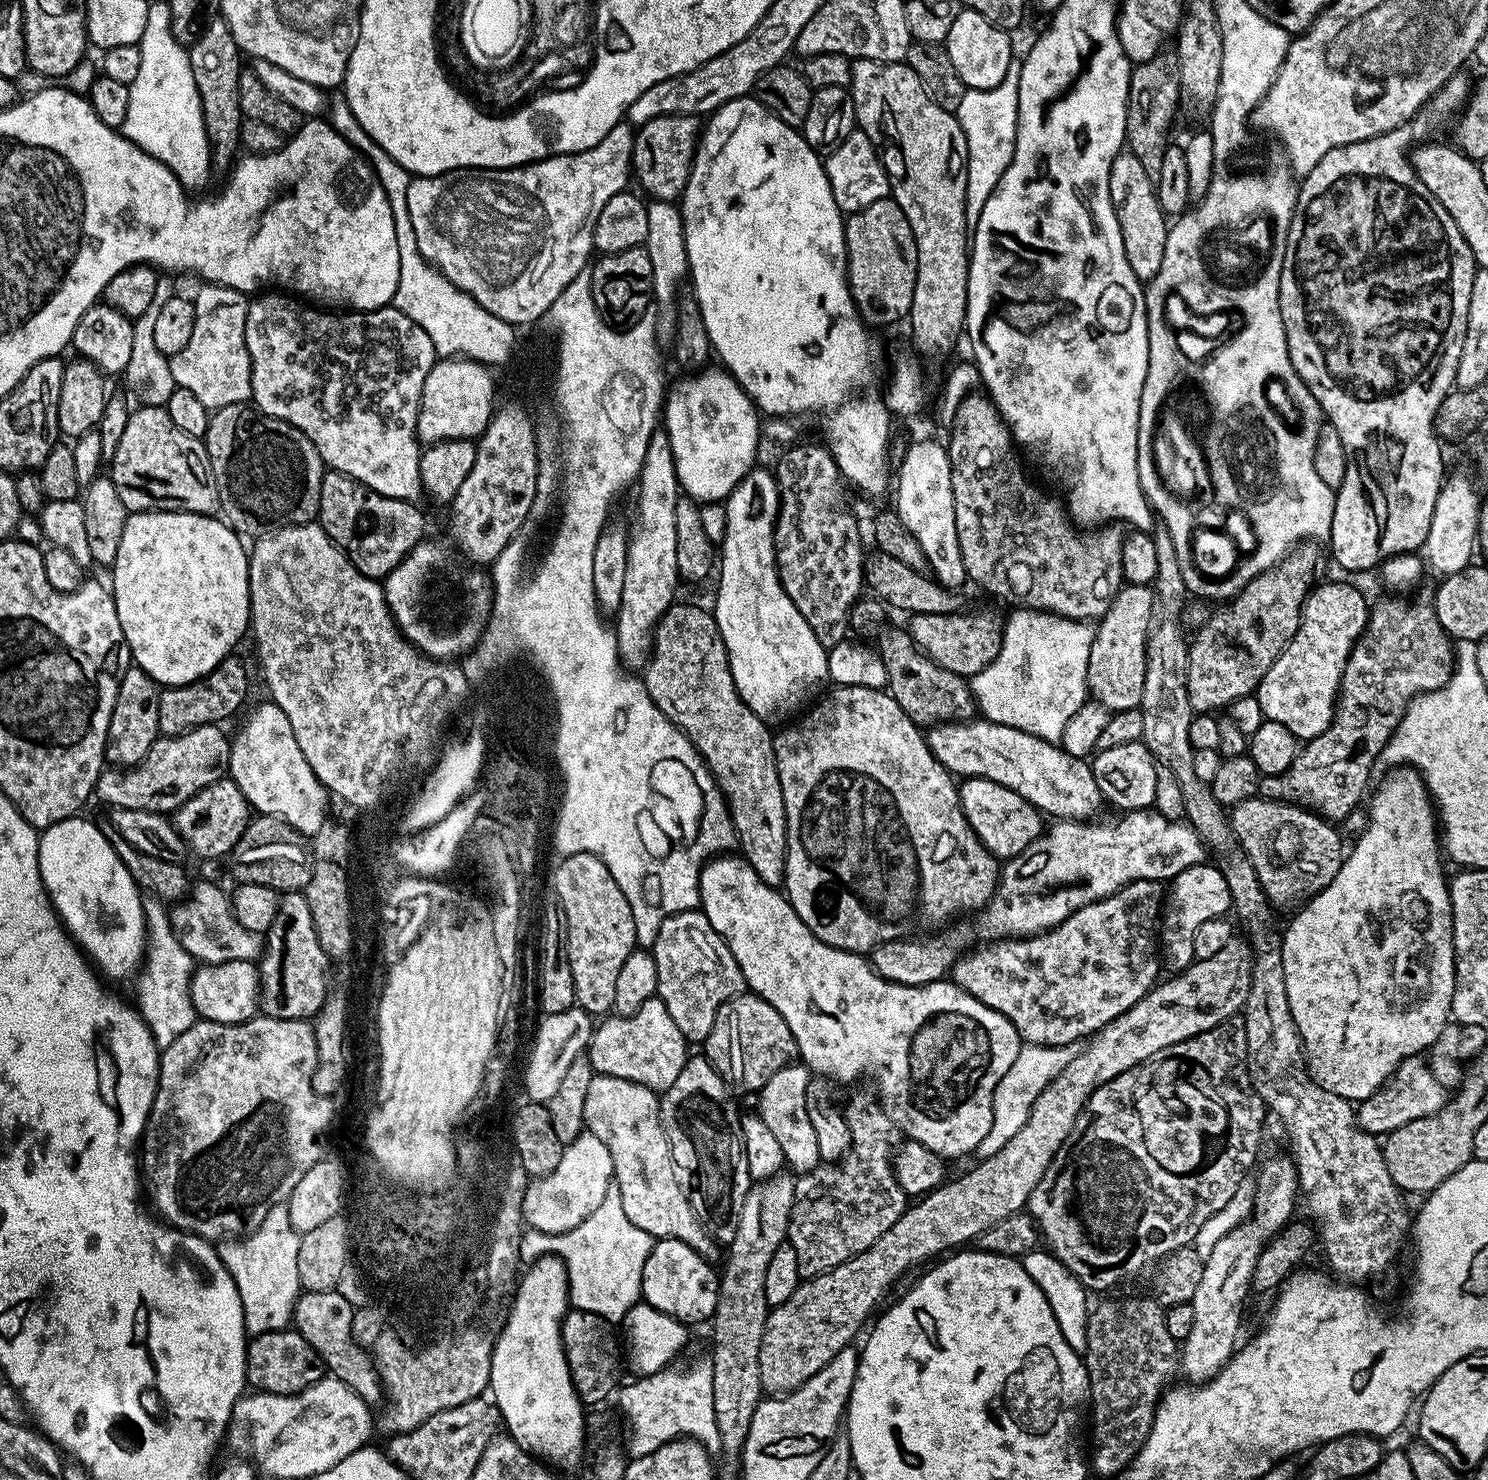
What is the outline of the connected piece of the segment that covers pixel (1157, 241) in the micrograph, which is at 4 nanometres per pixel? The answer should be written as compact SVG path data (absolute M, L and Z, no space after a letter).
M1121 151L1120 155L1112 159L1110 198L1116 205L1116 217L1122 230L1130 270L1134 270L1141 282L1153 280L1162 266L1162 254L1166 254L1170 224L1160 208L1155 183L1148 177L1146 170L1142 170L1142 162L1138 162L1136 155L1130 151Z

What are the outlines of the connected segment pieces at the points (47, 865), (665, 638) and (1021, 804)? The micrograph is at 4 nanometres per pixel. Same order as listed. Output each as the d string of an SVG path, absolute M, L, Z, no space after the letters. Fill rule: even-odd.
M80 819L63 820L39 833L38 866L44 888L68 935L109 981L124 980L127 976L135 977L145 958L142 893L136 887L134 878L130 878L126 866L118 858L110 842L99 832L97 825L92 820Z
M673 602L666 610L666 614L662 614L662 618L656 623L656 630L652 634L652 650L648 658L647 664L642 669L642 679L644 689L650 694L650 698L658 706L658 710L662 710L662 714L666 714L666 718L675 728L679 728L684 733L684 737L691 742L698 750L698 754L703 758L705 766L712 771L712 777L716 779L716 784L720 787L720 792L724 796L724 801L728 804L728 813L732 819L732 825L736 831L736 839L738 841L739 851L742 858L754 870L754 874L758 874L758 878L762 878L762 882L766 882L770 887L779 889L784 882L784 871L786 870L786 850L788 849L788 827L786 826L786 810L784 809L784 799L782 798L782 782L778 778L778 766L776 765L776 755L774 754L774 732L765 721L757 718L750 710L750 706L746 706L746 702L738 694L736 683L732 677L730 670L730 662L728 661L728 651L722 642L722 634L716 625L716 617L711 611L708 612L704 608L699 608L696 604L680 604Z
M965 779L959 785L960 809L968 819L968 827L986 846L986 850L997 858L1017 856L1030 842L1034 842L1042 831L1042 813L1022 794L1014 794L1006 786L989 780Z

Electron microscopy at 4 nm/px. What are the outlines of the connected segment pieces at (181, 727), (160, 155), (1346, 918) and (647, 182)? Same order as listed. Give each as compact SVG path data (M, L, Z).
M233 654L226 657L210 674L193 684L161 687L158 698L160 736L181 736L203 724L220 724L244 704L248 696L248 668Z
M149 3L146 30L139 46L142 67L130 85L130 110L126 110L122 134L166 165L185 190L204 188L214 176L212 148L208 144L198 86L194 86L194 70L190 70L188 48L174 38L167 3Z
M1396 766L1391 769L1392 772L1380 785L1371 793L1372 805L1368 808L1368 824L1369 828L1361 834L1356 840L1356 845L1351 845L1350 851L1344 857L1344 865L1342 870L1338 870L1338 874L1334 878L1334 882L1330 882L1330 886L1326 886L1317 896L1312 897L1299 909L1300 912L1288 924L1288 929L1282 932L1282 966L1286 974L1286 994L1290 998L1290 1010L1294 1014L1294 1022L1300 1031L1300 1037L1304 1043L1304 1050L1308 1058L1308 1068L1312 1071L1312 1076L1324 1087L1330 1090L1330 1094L1338 1094L1344 1100L1359 1102L1370 1098L1370 1094L1374 1094L1381 1086L1383 1086L1389 1076L1400 1067L1400 1063L1408 1056L1419 1056L1425 1050L1431 1049L1432 1043L1438 1038L1438 1034L1442 1034L1442 1030L1450 1023L1450 1013L1452 1011L1452 995L1454 994L1454 982L1456 981L1456 967L1454 966L1454 950L1452 949L1452 907L1450 906L1450 894L1448 893L1449 881L1444 880L1444 868L1440 865L1440 856L1442 860L1442 840L1438 835L1438 817L1436 809L1432 802L1432 797L1428 794L1428 788L1424 785L1424 779L1420 773L1411 766Z
M678 114L650 118L650 122L635 129L636 141L632 151L632 172L634 180L641 184L652 200L675 201L684 193L690 178L692 160L696 156L696 145L702 135L702 124L695 116Z

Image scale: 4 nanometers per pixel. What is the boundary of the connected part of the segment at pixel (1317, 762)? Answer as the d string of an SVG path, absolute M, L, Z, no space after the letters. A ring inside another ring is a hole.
M1388 594L1385 600L1380 600L1377 604L1371 605L1368 613L1368 625L1364 627L1364 632L1357 640L1356 645L1352 647L1350 658L1344 667L1344 673L1340 679L1340 690L1336 697L1336 715L1330 727L1320 736L1315 736L1313 740L1307 741L1299 749L1298 755L1294 758L1294 762L1290 766L1290 770L1283 776L1265 776L1261 779L1259 795L1269 800L1285 800L1295 802L1313 812L1318 816L1324 817L1329 822L1341 822L1356 808L1356 803L1365 796L1369 791L1368 779L1372 776L1372 767L1377 767L1380 759L1380 752L1388 744L1388 740L1394 734L1395 728L1402 722L1404 711L1416 696L1426 694L1438 690L1442 686L1446 686L1446 682L1451 678L1454 671L1454 640L1448 636L1446 630L1442 628L1442 623L1438 622L1438 616L1435 614L1435 606L1431 599L1412 600L1407 604L1404 598L1397 598L1395 595Z

